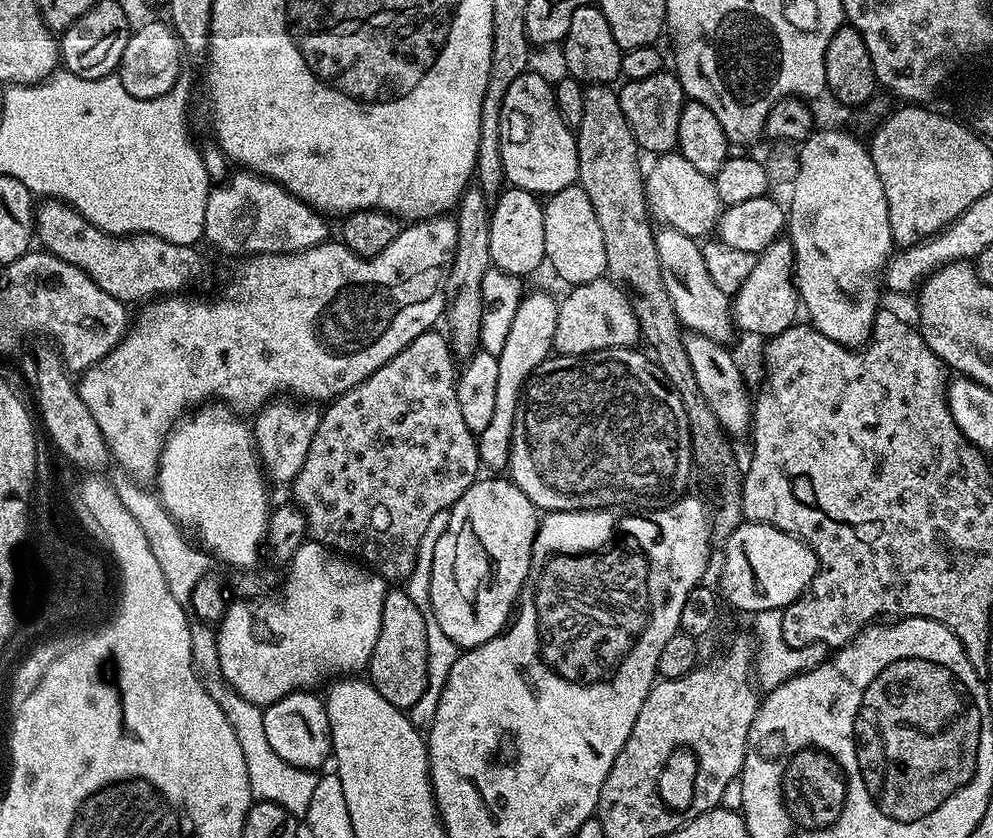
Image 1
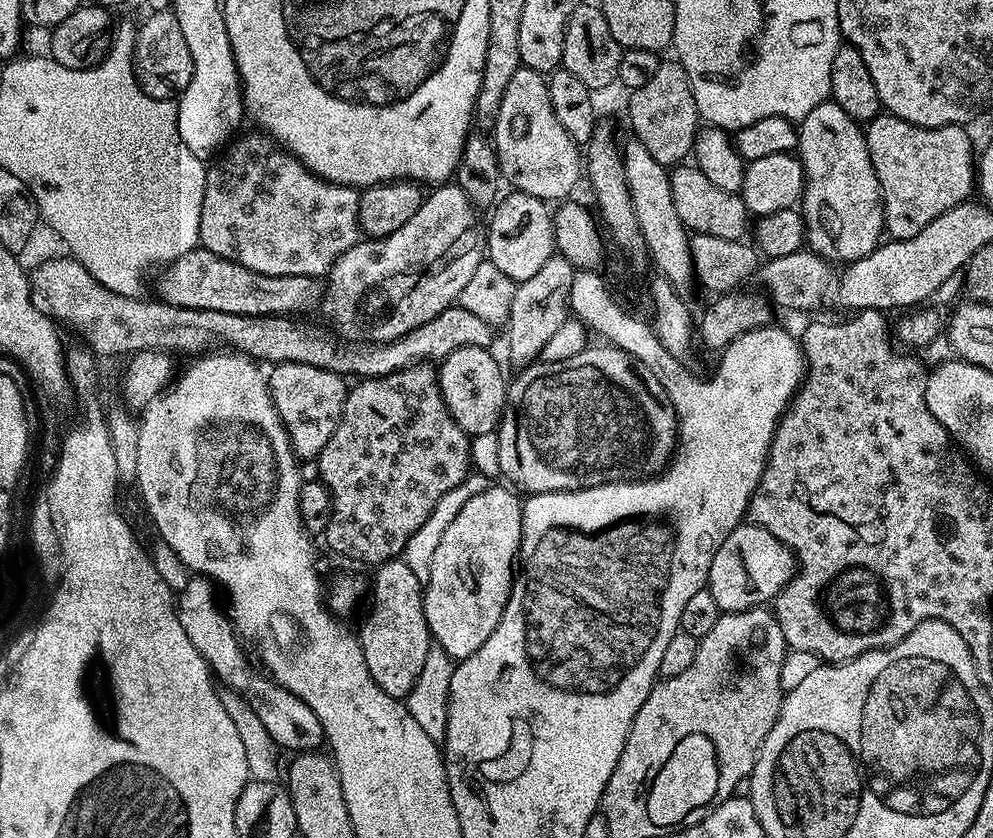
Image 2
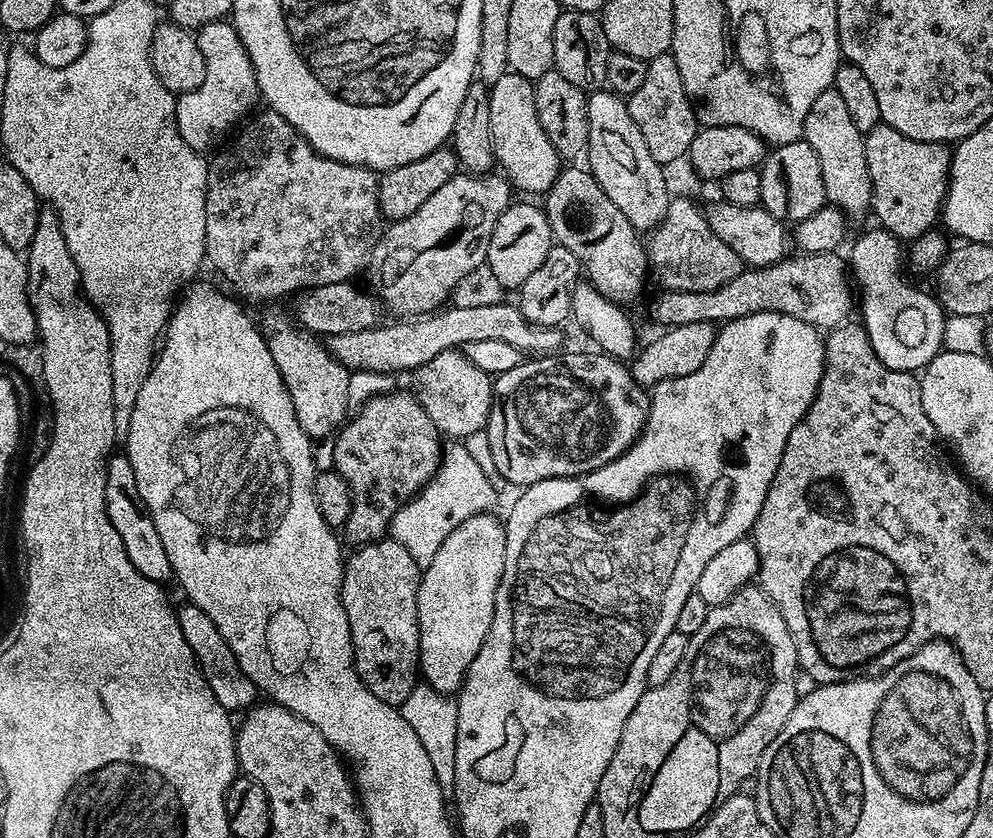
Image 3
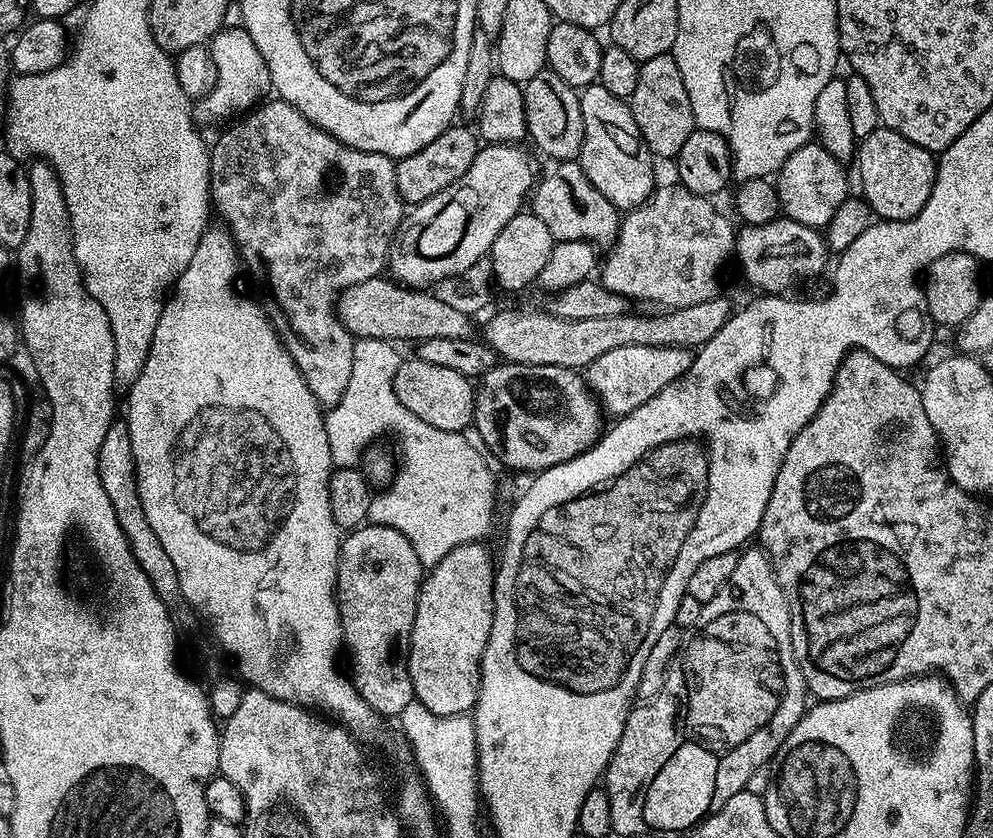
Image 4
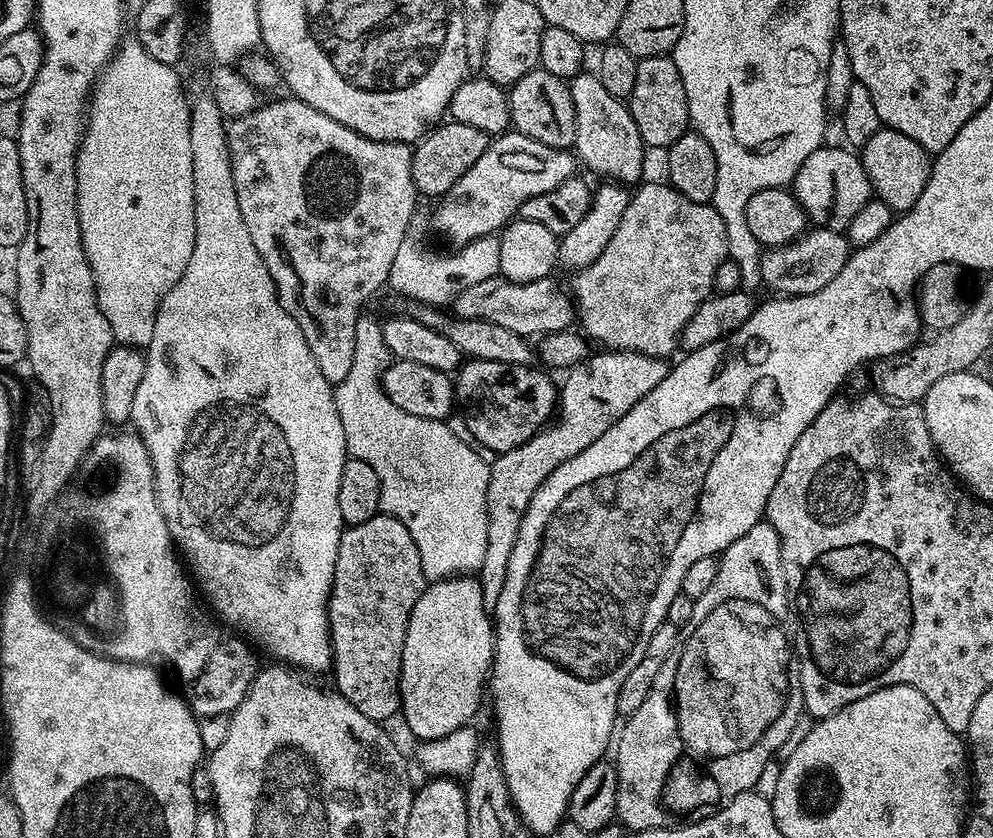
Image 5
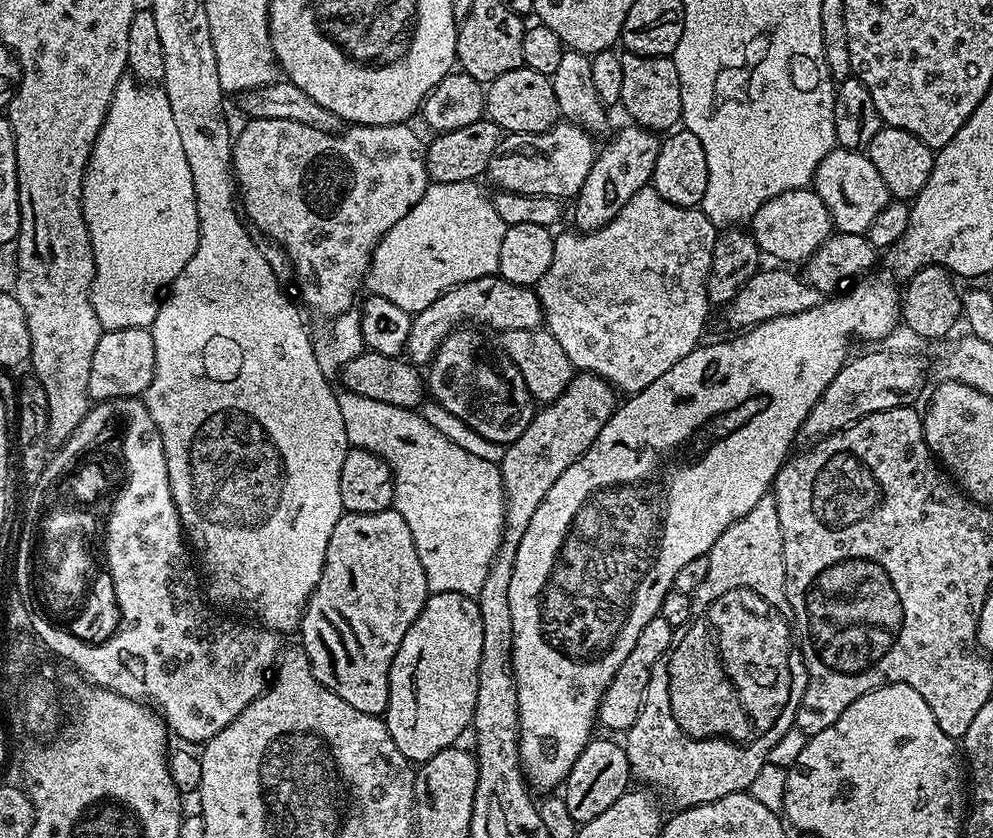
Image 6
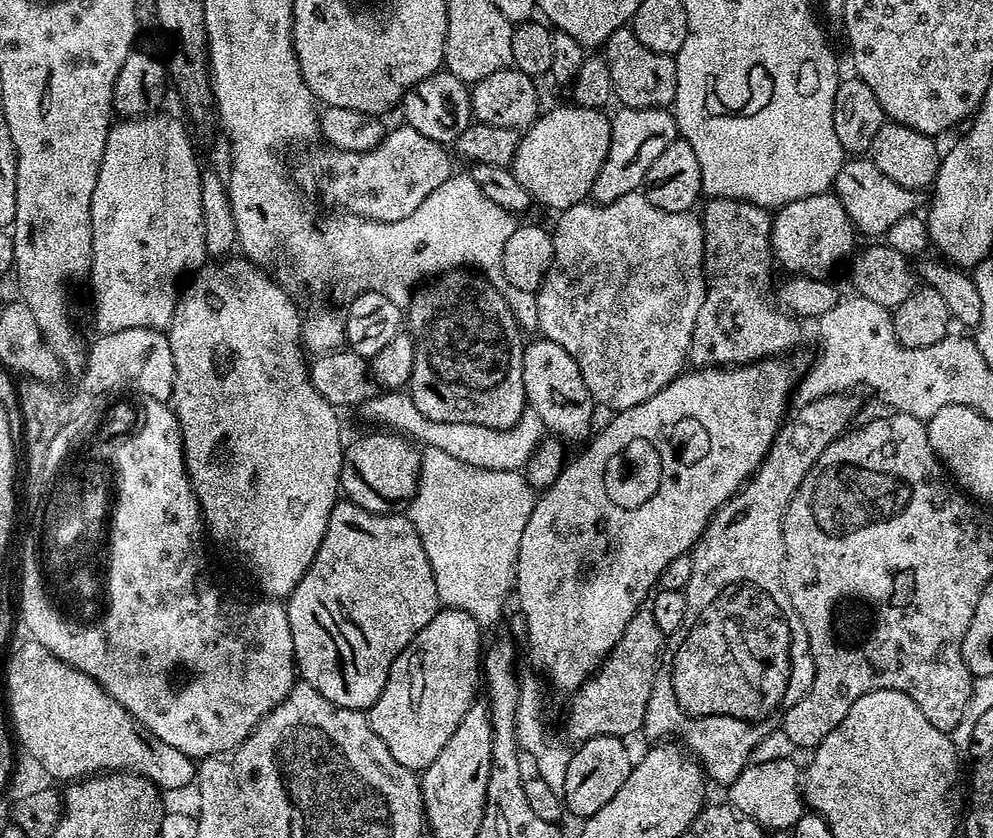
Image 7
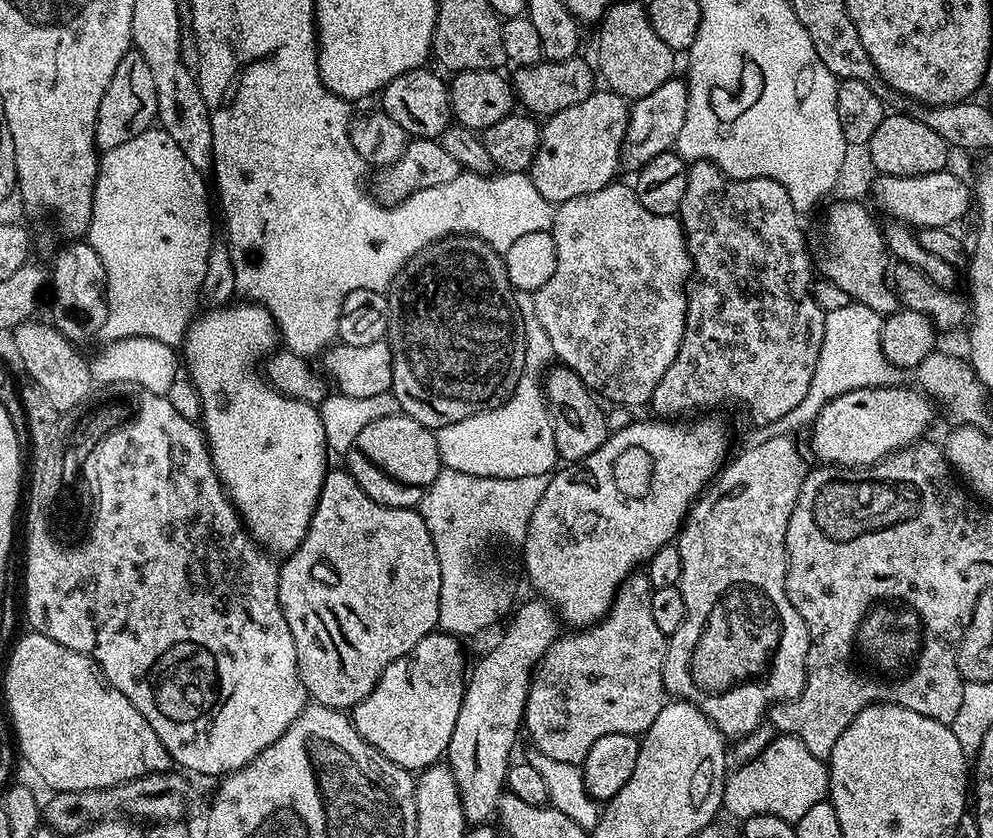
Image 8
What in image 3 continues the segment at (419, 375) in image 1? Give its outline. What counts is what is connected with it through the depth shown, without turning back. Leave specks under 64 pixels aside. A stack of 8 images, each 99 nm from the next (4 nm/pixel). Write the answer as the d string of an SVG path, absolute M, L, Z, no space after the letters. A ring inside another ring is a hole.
M393 390L371 396L355 412L335 433L332 463L335 472L346 478L352 495L350 518L342 532L353 540L353 545L359 546L381 539L391 529L396 511L438 470L442 433L430 422L411 391Z

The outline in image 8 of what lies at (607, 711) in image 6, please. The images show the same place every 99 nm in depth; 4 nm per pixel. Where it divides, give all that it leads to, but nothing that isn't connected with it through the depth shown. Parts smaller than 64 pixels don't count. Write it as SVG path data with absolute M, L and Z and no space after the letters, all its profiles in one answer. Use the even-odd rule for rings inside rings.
M633 574L621 584L608 613L590 628L561 635L540 660L529 686L525 702L523 727L532 739L532 748L554 758L554 762L583 765L590 746L606 734L626 734L639 737L654 726L654 718L664 708L664 663L669 637L658 630L650 614L650 598L654 589L647 575Z

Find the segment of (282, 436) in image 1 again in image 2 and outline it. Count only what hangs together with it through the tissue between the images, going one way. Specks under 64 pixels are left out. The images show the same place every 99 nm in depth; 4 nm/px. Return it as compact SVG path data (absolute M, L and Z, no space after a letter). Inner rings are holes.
M302 362L277 364L267 373L268 387L272 390L272 401L284 423L284 429L292 443L292 451L301 461L315 461L320 451L330 442L330 434L342 418L346 406L349 381L336 372L322 370Z

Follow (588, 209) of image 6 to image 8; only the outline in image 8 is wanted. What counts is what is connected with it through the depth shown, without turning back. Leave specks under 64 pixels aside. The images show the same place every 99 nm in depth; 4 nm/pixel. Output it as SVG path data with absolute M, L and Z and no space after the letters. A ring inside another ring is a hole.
M679 78L662 82L662 86L654 90L654 94L646 94L642 98L631 101L624 145L620 147L620 168L642 169L646 166L646 162L650 162L658 154L669 151L675 145L678 134L682 130L682 122L686 122L687 105L688 85Z

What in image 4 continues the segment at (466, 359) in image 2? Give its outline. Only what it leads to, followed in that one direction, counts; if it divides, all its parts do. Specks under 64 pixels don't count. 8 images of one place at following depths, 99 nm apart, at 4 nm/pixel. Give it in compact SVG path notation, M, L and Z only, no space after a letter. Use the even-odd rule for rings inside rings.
M419 358L401 359L398 374L394 374L394 394L398 394L398 402L402 402L410 414L422 418L422 422L430 422L430 426L438 426L438 430L464 432L467 424L469 427L473 423L476 388L471 379L449 367Z

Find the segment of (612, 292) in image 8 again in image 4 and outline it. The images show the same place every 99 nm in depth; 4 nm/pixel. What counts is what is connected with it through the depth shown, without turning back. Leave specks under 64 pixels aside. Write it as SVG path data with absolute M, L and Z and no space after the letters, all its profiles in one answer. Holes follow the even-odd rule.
M678 182L661 183L652 197L642 206L631 209L620 221L616 243L611 245L608 257L603 257L602 283L614 294L629 302L649 300L652 304L665 304L665 309L698 306L721 291L720 271L727 260L731 261L736 246L736 232L732 224L715 208L713 201L686 190Z

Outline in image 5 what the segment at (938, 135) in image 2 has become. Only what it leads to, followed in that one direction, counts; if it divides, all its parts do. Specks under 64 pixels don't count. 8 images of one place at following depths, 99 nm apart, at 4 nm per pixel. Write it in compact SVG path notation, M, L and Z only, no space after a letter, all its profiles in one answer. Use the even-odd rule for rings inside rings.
M880 127L874 134L874 138L870 138L870 142L864 145L862 159L868 181L872 184L875 199L886 202L886 206L890 206L893 213L896 214L906 213L916 205L922 190L926 190L926 182L932 173L933 157L929 152L922 146L918 146L918 142L914 142L914 138L906 138L906 134L902 134L893 128Z

